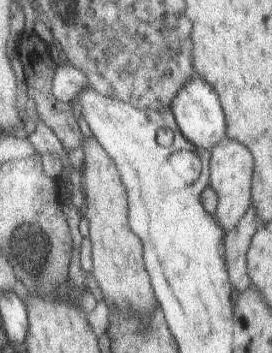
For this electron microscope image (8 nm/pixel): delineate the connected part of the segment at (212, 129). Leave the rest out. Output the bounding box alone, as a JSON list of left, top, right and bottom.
[170,78,229,151]

